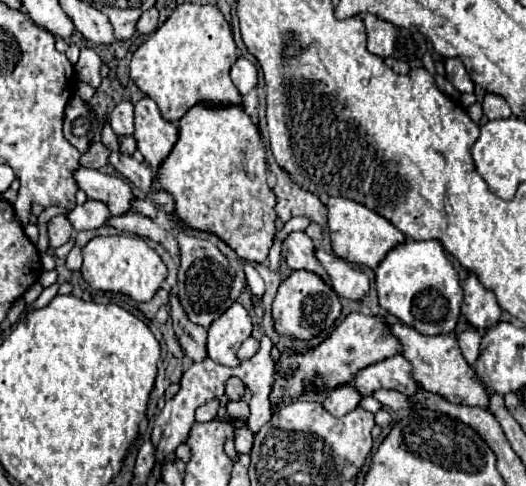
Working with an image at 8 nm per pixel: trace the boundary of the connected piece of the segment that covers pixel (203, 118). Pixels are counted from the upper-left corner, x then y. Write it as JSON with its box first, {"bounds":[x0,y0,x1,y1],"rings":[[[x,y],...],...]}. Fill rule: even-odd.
{"bounds":[155,103,277,263],"rings":[[[197,103],[179,121],[179,141],[171,155],[157,171],[155,189],[163,189],[175,197],[175,215],[189,227],[215,233],[243,261],[263,263],[275,237],[275,203],[277,197],[267,185],[267,153],[259,127],[245,113],[243,105],[205,105]]]}

